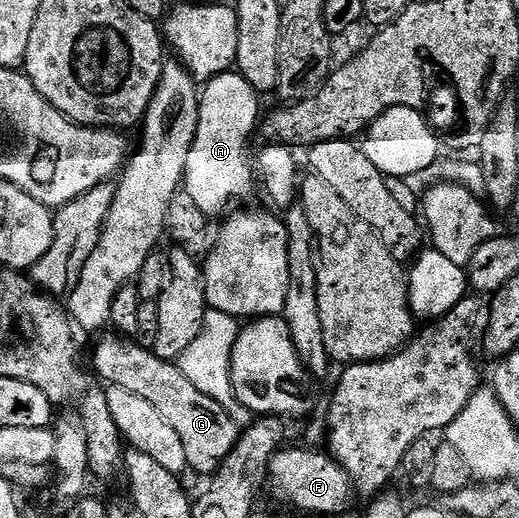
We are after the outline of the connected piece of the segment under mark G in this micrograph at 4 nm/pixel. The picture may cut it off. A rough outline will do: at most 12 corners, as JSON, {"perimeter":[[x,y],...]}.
{"perimeter":[[122,335],[95,348],[94,375],[150,402],[188,465],[214,473],[239,425],[178,363]]}

